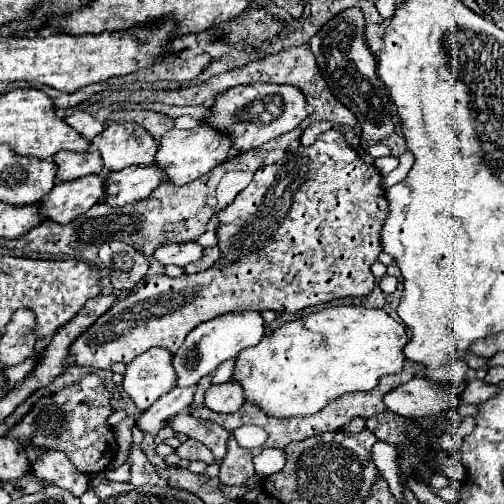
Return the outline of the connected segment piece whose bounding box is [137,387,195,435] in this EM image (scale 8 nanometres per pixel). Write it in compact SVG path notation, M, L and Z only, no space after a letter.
M177 387L171 389L169 393L165 393L165 397L159 397L159 401L153 403L149 411L145 411L137 419L137 427L147 435L157 435L163 427L167 427L171 417L175 417L179 411L191 405L193 393L195 393L195 387L193 389L177 389Z

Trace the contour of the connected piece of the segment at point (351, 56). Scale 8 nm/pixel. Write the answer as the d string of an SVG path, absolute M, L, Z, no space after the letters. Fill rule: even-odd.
M357 7L347 9L345 13L339 13L309 43L329 89L341 103L345 103L355 113L355 117L359 119L363 127L361 147L367 149L369 145L379 143L383 137L391 135L395 129L391 121L391 99L387 95L385 83L377 75L375 57L365 45L363 13Z

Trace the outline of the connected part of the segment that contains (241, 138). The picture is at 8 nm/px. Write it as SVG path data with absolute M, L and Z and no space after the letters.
M251 83L245 87L233 87L229 91L217 93L213 105L207 109L207 117L201 125L207 125L225 137L231 139L235 151L245 153L263 143L293 131L307 117L307 99L293 85L269 85L269 83Z

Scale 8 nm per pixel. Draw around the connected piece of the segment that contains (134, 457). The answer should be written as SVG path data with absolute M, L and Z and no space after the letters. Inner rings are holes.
M133 445L131 453L129 453L129 463L131 463L131 479L129 479L131 485L141 487L141 485L157 485L159 483L159 477L155 473L153 465L147 461L147 457L139 445Z

